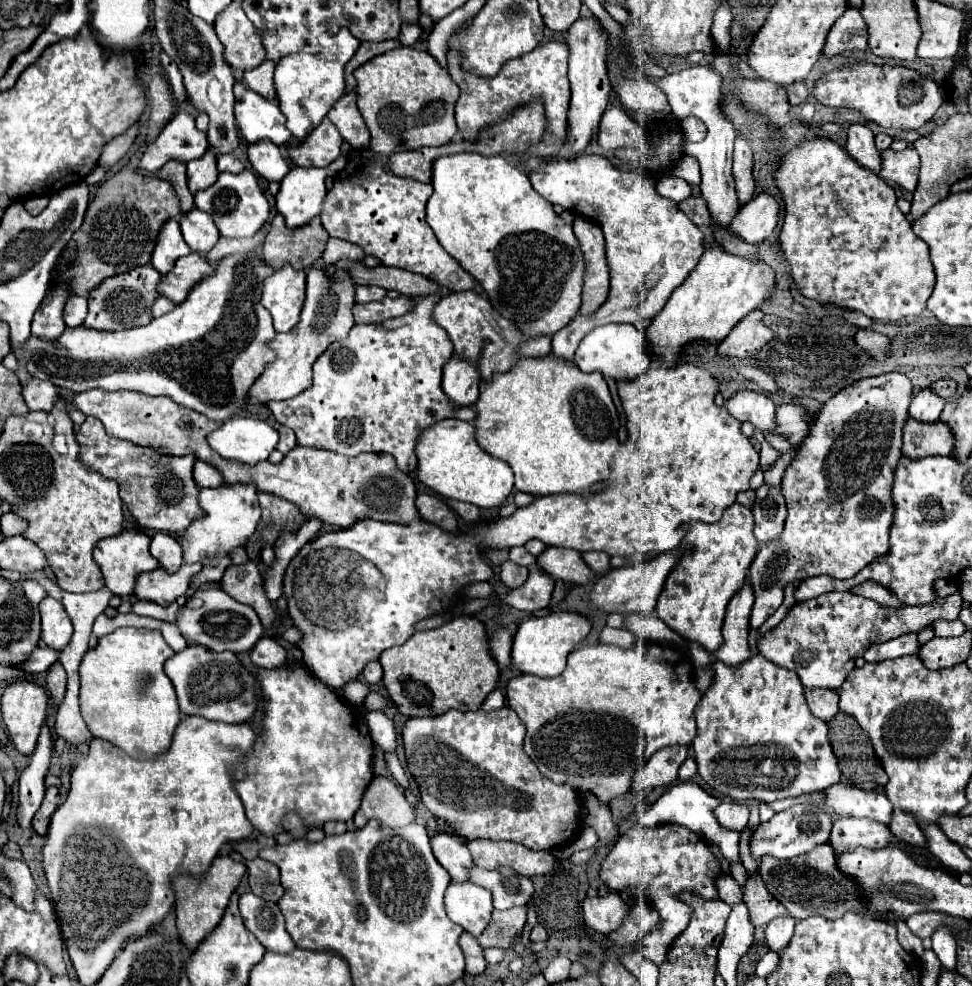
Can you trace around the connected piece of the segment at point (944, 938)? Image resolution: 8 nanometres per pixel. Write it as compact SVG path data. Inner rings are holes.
M940 926L940 928L934 930L932 948L934 948L938 960L942 962L942 966L954 970L954 964L956 964L956 940L954 940L954 934L950 932L948 926Z

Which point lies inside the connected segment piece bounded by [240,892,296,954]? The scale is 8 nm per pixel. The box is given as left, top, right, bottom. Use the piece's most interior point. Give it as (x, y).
(264, 919)

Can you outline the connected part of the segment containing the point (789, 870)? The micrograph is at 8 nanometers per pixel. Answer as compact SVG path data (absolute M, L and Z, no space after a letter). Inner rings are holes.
M822 844L816 850L810 850L808 854L802 854L792 860L776 860L772 856L762 858L758 872L764 878L768 892L778 902L782 902L788 914L794 916L796 920L802 920L814 914L824 918L838 918L848 910L862 912L860 888L842 872L838 872L836 854L832 852L830 844Z

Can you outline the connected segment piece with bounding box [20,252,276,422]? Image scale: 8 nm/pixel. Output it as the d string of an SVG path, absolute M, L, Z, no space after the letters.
M258 252L224 256L216 262L214 274L196 282L174 312L146 326L118 332L76 326L52 342L30 336L20 346L26 370L76 394L92 388L136 390L168 396L216 422L230 420L244 408L250 386L276 358L268 346L276 336L272 316L260 304L262 284L272 272Z

